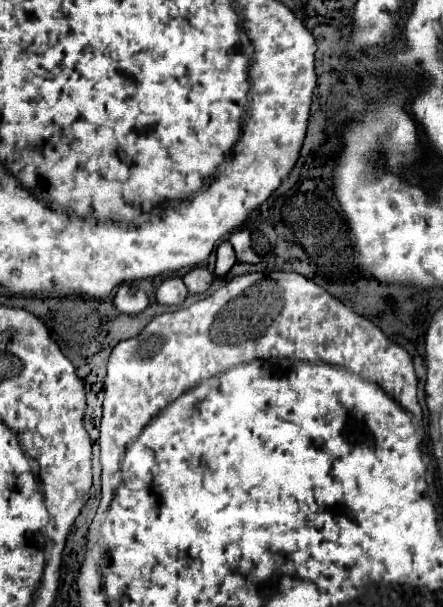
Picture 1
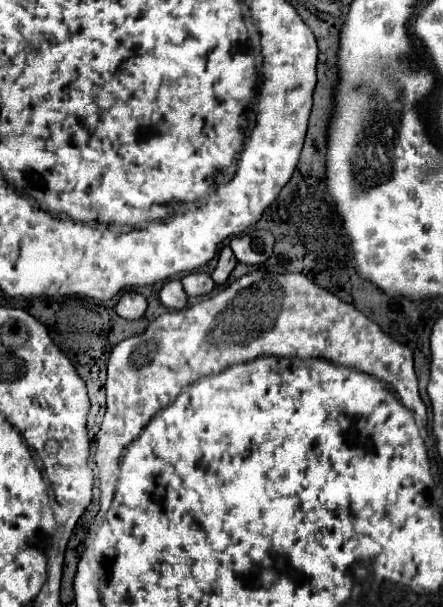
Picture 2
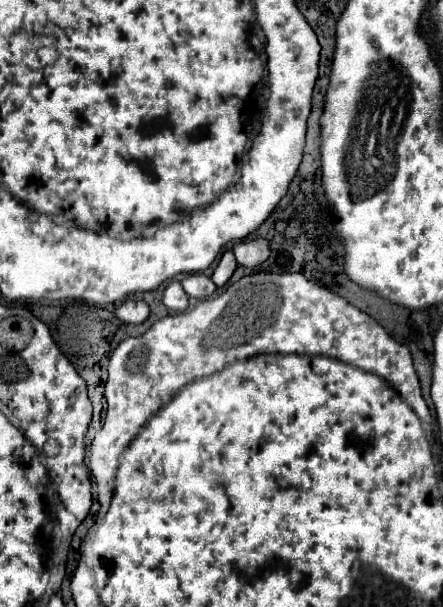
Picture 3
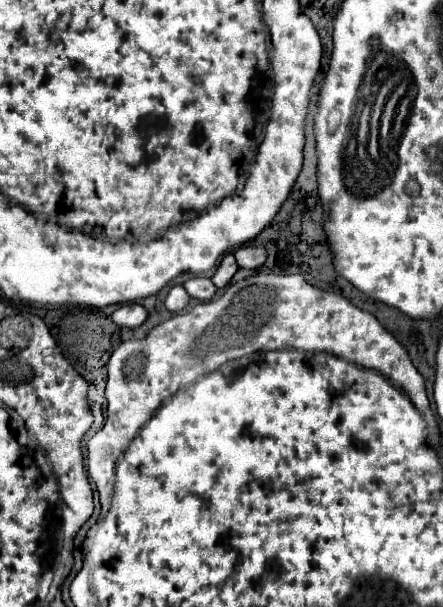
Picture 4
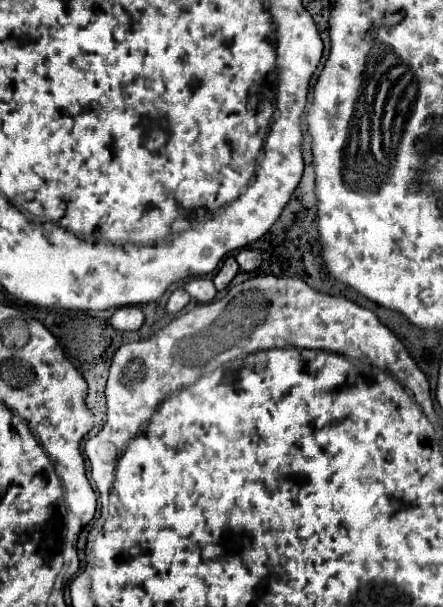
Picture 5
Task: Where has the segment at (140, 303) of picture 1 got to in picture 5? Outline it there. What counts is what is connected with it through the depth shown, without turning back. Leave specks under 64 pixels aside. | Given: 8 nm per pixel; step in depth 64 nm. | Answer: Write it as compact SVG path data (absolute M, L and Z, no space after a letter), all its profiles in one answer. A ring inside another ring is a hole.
M118 308L110 318L110 324L116 330L138 330L144 322L144 314L140 308Z

